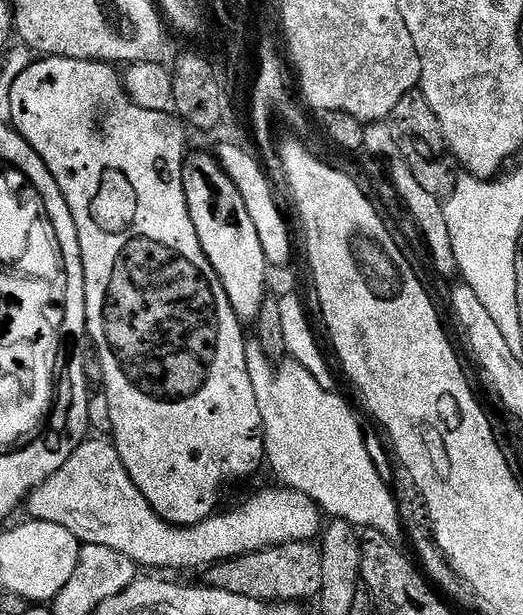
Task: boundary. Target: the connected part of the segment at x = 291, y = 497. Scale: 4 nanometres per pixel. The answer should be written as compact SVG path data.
M85 439L74 452L70 455L70 459L66 459L63 467L50 479L43 482L29 493L26 498L27 516L33 521L45 521L46 523L58 523L58 527L66 527L66 531L70 531L70 535L74 535L85 545L97 545L98 547L110 547L110 551L118 551L122 555L126 555L136 564L137 567L146 568L148 571L156 571L152 569L200 569L218 565L222 561L232 561L235 557L247 557L250 553L261 553L263 549L275 549L277 545L289 545L292 541L312 541L319 538L322 533L322 521L320 525L320 517L322 518L322 510L319 505L316 505L306 495L296 493L287 487L275 487L276 489L264 489L261 493L256 493L241 509L232 509L229 513L223 511L217 512L211 517L207 517L204 521L199 521L198 524L189 527L181 527L178 525L170 525L167 521L162 520L159 515L150 507L150 503L146 503L146 499L142 495L142 491L138 491L138 487L130 479L130 475L126 471L126 467L122 463L122 459L118 455L115 444L111 440L92 441Z

